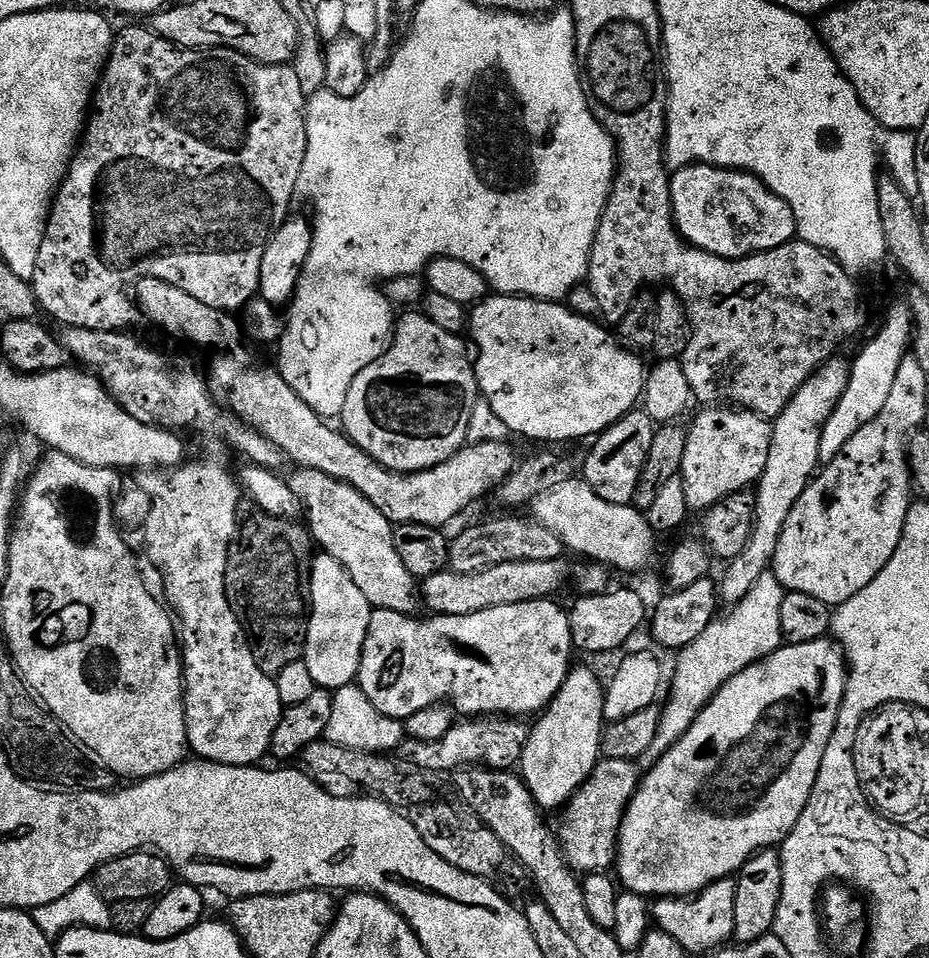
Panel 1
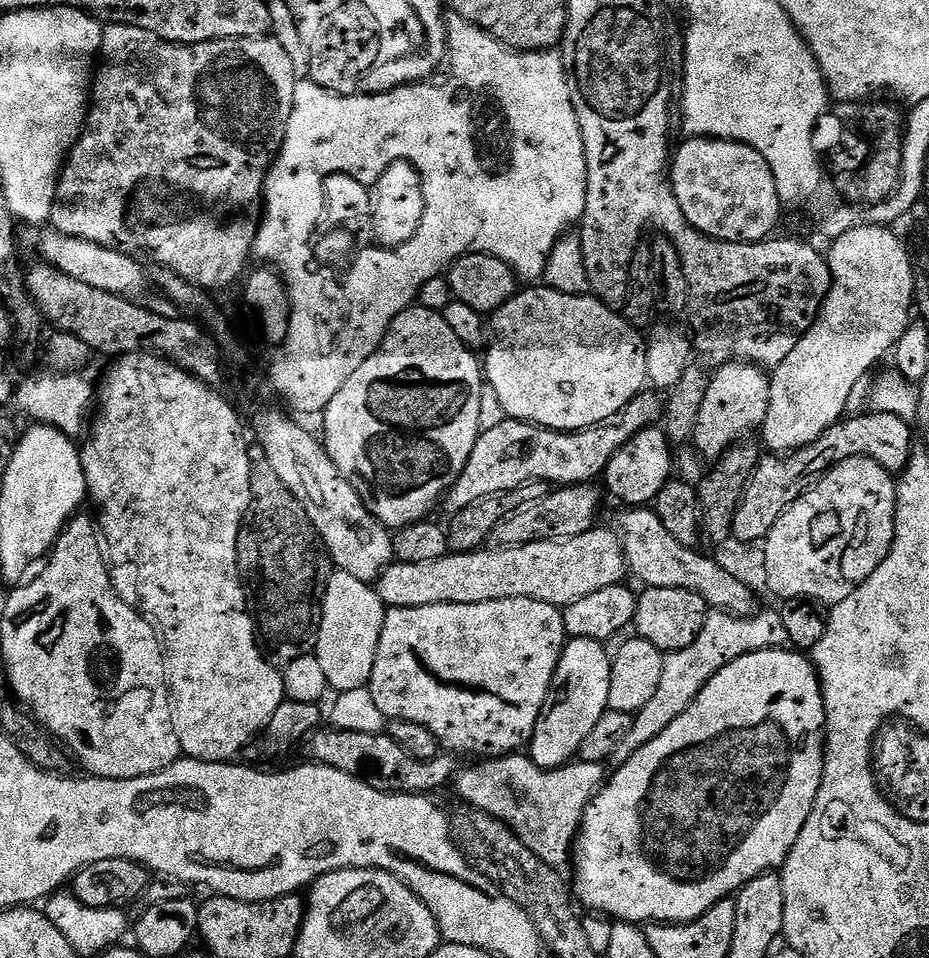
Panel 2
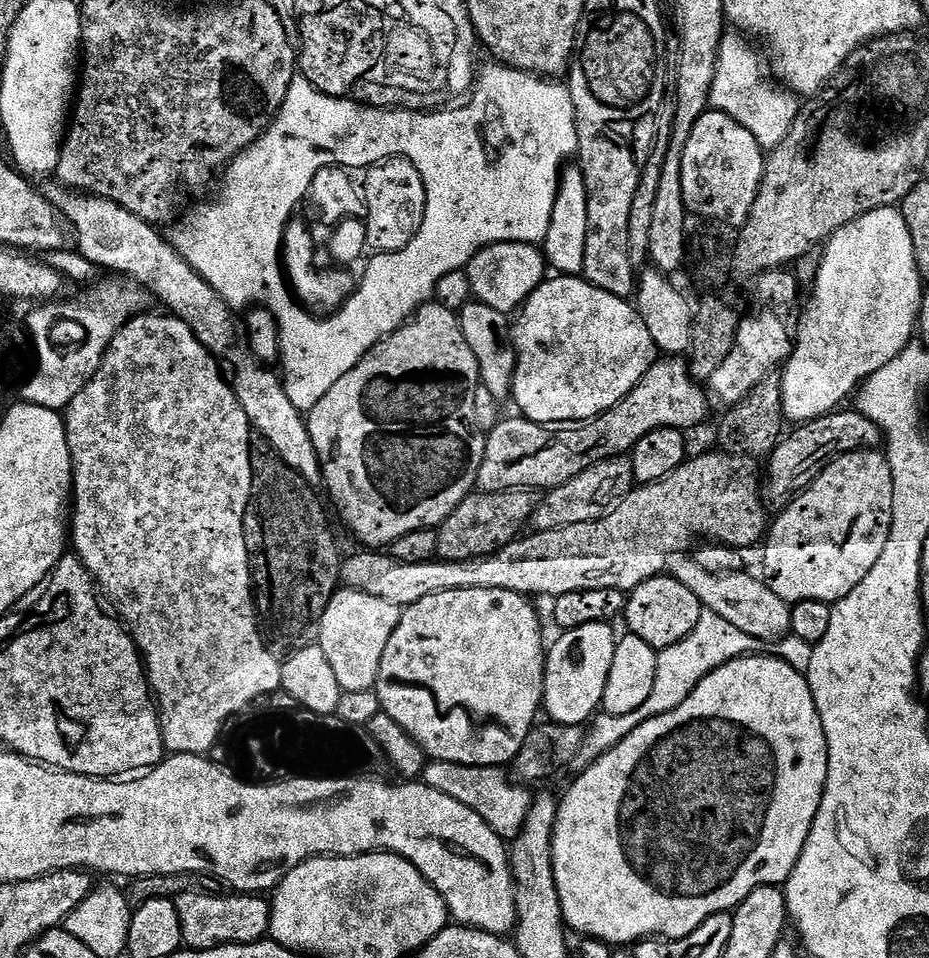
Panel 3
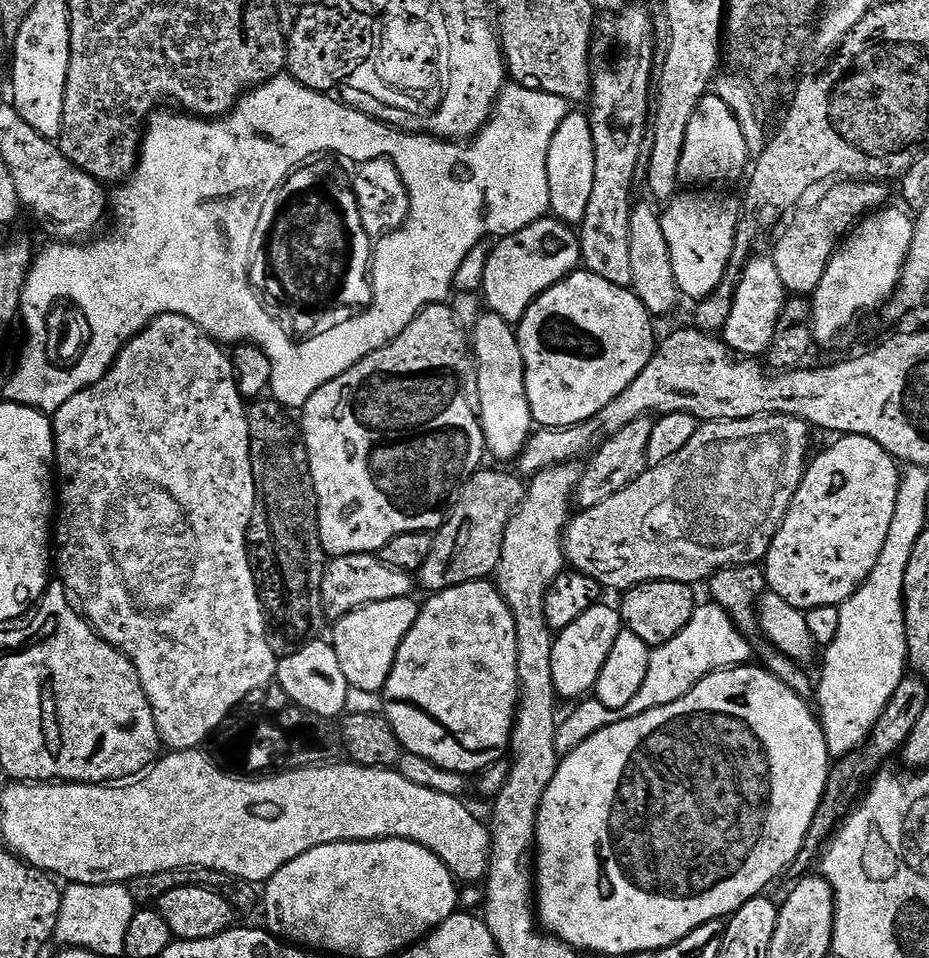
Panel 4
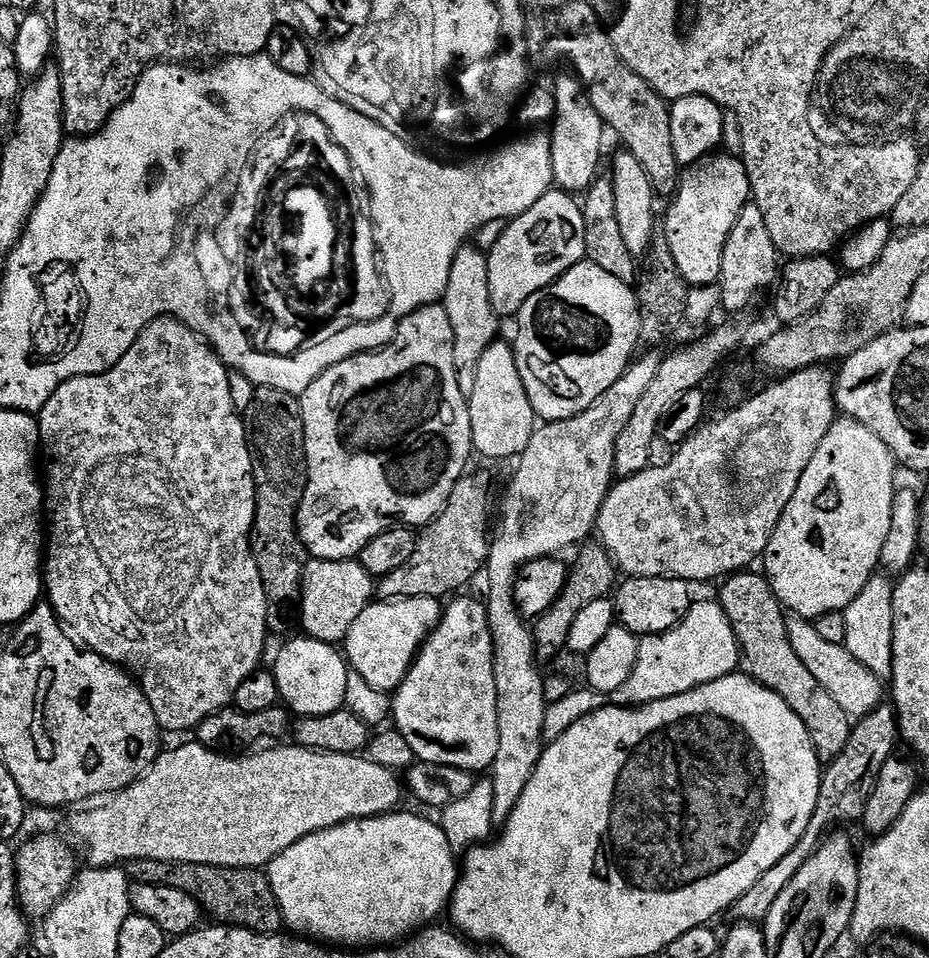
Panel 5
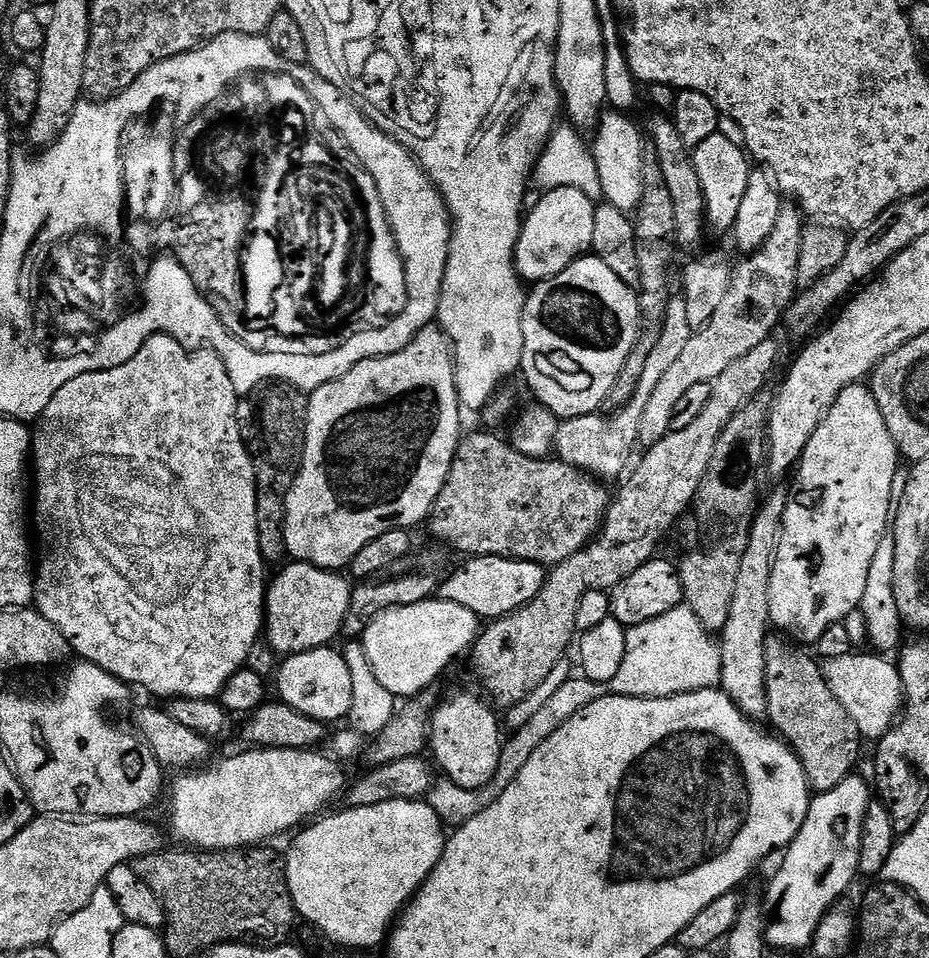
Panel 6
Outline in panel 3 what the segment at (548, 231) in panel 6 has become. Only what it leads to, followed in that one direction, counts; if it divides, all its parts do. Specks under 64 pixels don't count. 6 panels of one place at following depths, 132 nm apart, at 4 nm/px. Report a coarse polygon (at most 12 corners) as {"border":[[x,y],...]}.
{"border":[[489,244],[467,269],[472,296],[505,314],[546,279],[537,245]]}

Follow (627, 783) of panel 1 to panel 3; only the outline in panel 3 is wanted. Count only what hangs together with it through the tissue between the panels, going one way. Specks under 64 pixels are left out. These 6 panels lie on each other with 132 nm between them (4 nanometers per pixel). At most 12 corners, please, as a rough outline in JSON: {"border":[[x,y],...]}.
{"border":[[432,760],[427,788],[470,806],[506,842],[533,793],[503,767]]}

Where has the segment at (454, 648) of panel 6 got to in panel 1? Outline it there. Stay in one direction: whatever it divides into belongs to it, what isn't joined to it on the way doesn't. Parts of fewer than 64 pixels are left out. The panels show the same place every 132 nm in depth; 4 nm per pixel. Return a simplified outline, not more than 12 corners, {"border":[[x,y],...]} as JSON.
{"border":[[333,556],[313,559],[303,661],[317,688],[359,677],[373,611]]}

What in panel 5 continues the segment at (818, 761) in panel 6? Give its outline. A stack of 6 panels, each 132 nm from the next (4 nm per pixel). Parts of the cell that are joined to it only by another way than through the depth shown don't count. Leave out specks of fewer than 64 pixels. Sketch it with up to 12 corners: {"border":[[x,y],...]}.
{"border":[[729,575],[718,603],[743,671],[802,718],[821,761],[853,721],[790,646],[767,575]]}

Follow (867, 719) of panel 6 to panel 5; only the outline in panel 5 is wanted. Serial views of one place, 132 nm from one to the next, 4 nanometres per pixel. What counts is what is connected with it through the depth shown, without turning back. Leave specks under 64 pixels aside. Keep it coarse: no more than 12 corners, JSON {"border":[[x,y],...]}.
{"border":[[789,615],[790,646],[849,718],[881,707],[881,681],[815,623]]}

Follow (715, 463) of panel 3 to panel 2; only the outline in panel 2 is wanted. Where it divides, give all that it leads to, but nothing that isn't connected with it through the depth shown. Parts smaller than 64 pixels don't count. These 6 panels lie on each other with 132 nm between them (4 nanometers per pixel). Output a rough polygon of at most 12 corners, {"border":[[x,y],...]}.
{"border":[[593,526],[565,540],[393,562],[388,608],[534,598],[573,604],[626,576]]}

